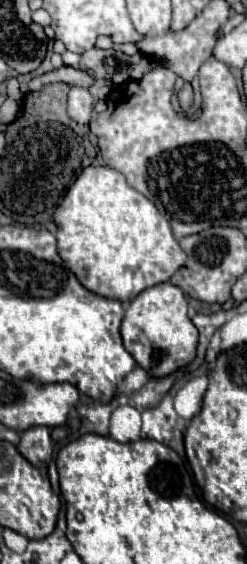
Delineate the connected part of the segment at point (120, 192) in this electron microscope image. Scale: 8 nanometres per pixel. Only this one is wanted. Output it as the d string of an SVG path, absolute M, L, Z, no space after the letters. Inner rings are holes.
M88 166L84 168L76 182L68 188L66 196L54 210L54 224L56 224L56 240L58 240L58 254L64 264L76 274L78 282L100 294L102 298L116 298L120 302L134 300L142 290L170 282L172 274L180 270L186 262L186 254L182 252L180 244L176 242L170 222L158 212L158 208L138 190L128 186L124 174L112 170L110 166Z

